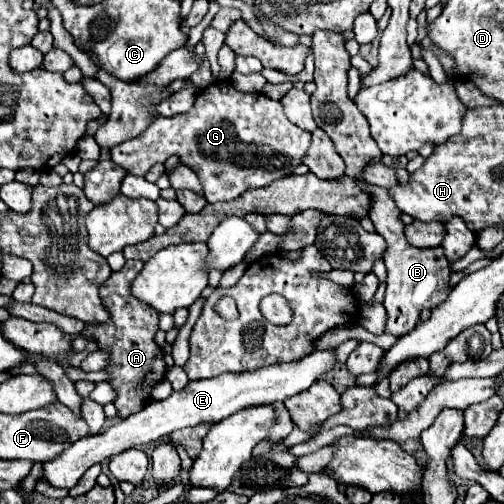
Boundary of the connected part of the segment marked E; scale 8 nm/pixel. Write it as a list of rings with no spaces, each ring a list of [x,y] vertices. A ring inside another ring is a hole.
[[[322,350],[322,352],[312,352],[296,362],[286,362],[286,364],[276,364],[276,366],[264,366],[252,372],[226,372],[216,378],[206,378],[206,380],[190,380],[182,390],[172,392],[166,400],[150,402],[144,406],[142,412],[128,416],[120,424],[96,434],[96,436],[86,436],[80,438],[76,444],[72,444],[60,458],[46,462],[44,464],[44,478],[58,488],[72,488],[76,482],[82,478],[82,474],[102,462],[108,460],[114,454],[120,454],[130,448],[140,448],[150,442],[168,438],[174,430],[186,428],[186,426],[196,426],[200,422],[220,422],[222,418],[244,410],[248,406],[264,406],[276,400],[286,400],[298,392],[308,390],[316,378],[322,378],[324,372],[328,372],[336,364],[334,350]]]

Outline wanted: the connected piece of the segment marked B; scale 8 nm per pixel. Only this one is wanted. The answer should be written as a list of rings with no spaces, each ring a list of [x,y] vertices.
[[[372,184],[364,186],[372,188],[372,196],[376,196],[376,204],[372,204],[372,214],[370,220],[376,226],[376,232],[384,236],[386,240],[386,252],[384,252],[384,264],[388,268],[388,278],[386,278],[386,296],[384,296],[384,308],[388,312],[388,322],[386,322],[386,332],[392,336],[404,336],[416,328],[420,320],[420,312],[424,308],[434,308],[444,298],[448,298],[450,288],[450,272],[448,272],[448,260],[444,256],[442,246],[436,248],[414,248],[406,242],[404,238],[404,224],[400,222],[400,210],[396,208],[394,200],[388,196],[386,188],[378,188]]]

